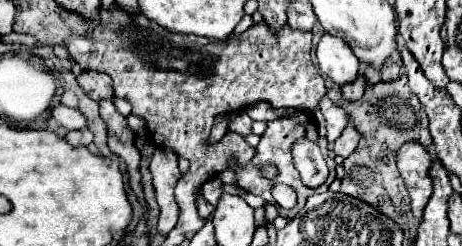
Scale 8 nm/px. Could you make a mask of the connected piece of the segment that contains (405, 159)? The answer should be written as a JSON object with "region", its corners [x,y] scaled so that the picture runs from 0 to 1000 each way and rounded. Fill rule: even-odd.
{"region":[[[879,577],[857,618],[857,667],[887,789],[887,854],[909,894],[918,829],[926,829],[926,797],[935,789],[935,740],[926,732],[926,667],[935,667],[935,642],[909,577]]]}

